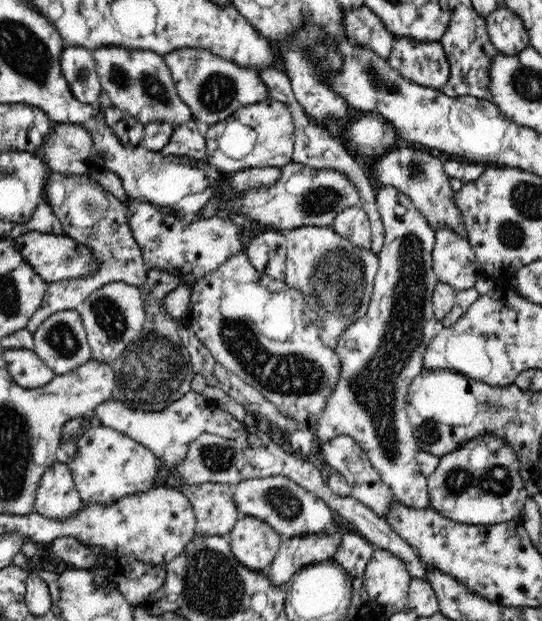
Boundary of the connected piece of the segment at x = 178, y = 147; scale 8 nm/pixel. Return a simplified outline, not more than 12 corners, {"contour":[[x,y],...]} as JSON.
{"contour":[[196,119],[172,132],[164,156],[203,160],[206,138]]}

